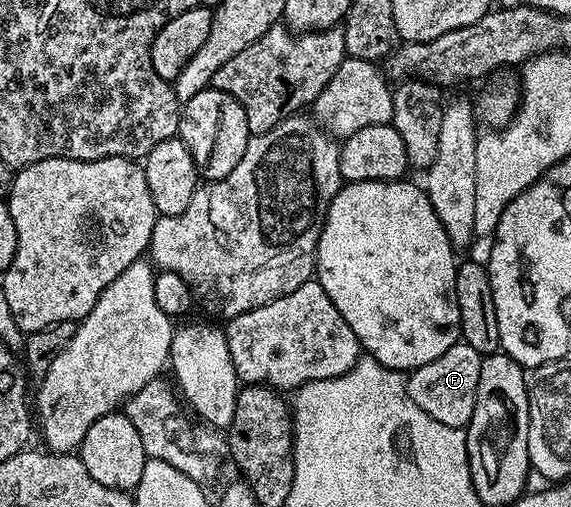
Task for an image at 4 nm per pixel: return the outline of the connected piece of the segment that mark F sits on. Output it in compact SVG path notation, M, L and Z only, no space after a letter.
M457 343L441 355L441 359L433 359L433 363L425 363L425 367L410 370L405 381L409 399L421 407L437 423L445 423L454 429L461 429L470 423L477 401L477 381L484 356L473 347Z

